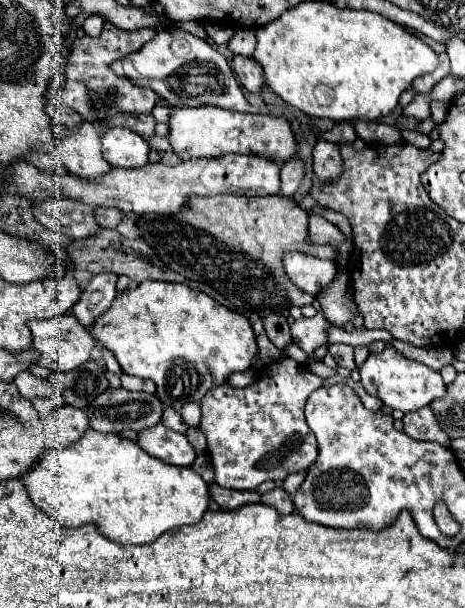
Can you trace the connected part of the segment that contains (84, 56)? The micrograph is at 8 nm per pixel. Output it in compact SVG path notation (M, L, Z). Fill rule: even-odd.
M112 22L104 24L104 30L100 36L82 36L74 40L70 58L68 58L68 68L66 68L66 84L62 88L62 100L68 108L76 110L82 114L84 120L88 122L100 122L108 118L110 114L118 112L128 112L128 114L150 114L152 108L156 106L158 96L152 90L138 88L134 86L128 78L116 76L114 70L110 68L114 60L124 58L132 52L138 52L148 40L152 40L156 34L154 28L142 28L142 30L122 30L114 26Z

